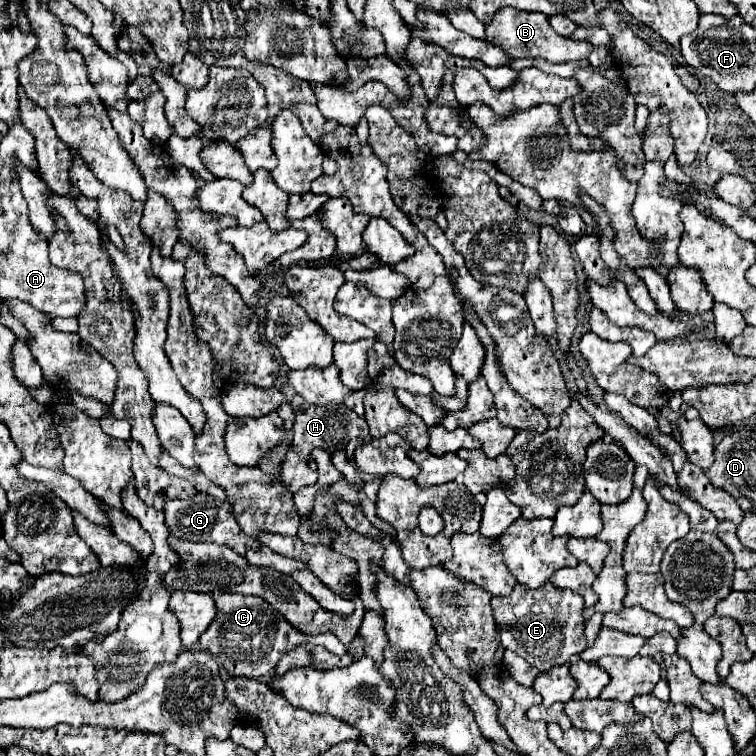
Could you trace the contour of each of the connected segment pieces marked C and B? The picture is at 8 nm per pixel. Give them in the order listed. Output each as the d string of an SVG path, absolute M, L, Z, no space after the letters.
M219 594L215 598L217 602L217 618L211 622L207 632L199 638L201 648L217 658L217 662L227 670L231 676L245 676L245 678L265 678L279 658L301 646L301 644L317 644L329 650L331 654L343 656L347 648L339 642L335 634L303 634L295 630L277 610L271 608L263 598L259 596L241 596L241 594Z
M499 8L495 12L495 18L485 26L487 40L495 42L509 58L545 58L549 62L577 62L587 58L587 54L593 50L589 42L575 42L571 38L563 38L555 34L555 30L549 24L549 18L539 12L523 12L515 8Z

